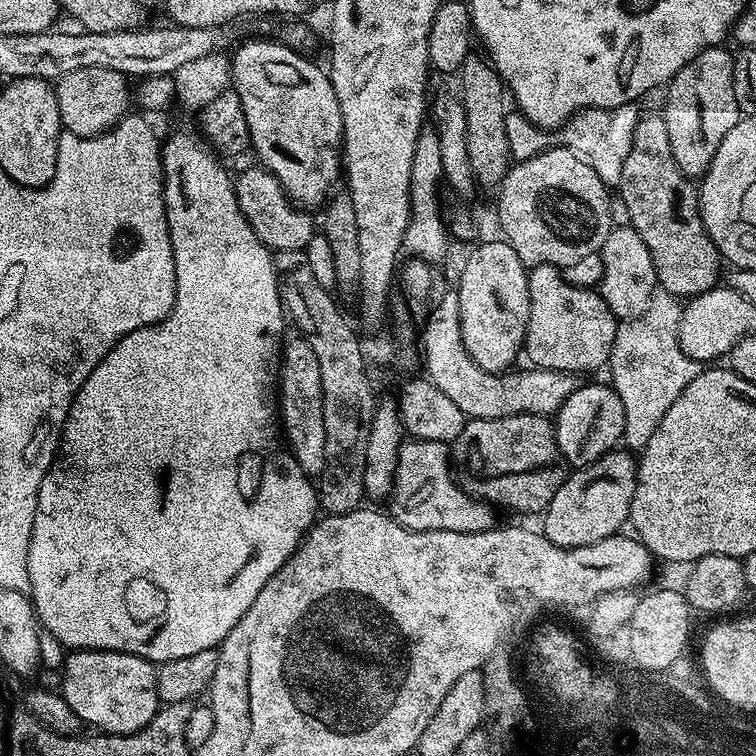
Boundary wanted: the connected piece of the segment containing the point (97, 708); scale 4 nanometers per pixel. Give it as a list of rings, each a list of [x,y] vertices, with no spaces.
[[[72,650],[67,653],[64,657],[64,662],[62,665],[62,673],[64,672],[64,677],[60,680],[60,685],[58,685],[58,691],[64,700],[70,706],[70,710],[74,710],[74,714],[78,714],[78,718],[85,725],[93,724],[93,729],[99,730],[104,734],[111,734],[113,736],[125,736],[131,732],[137,732],[143,728],[148,727],[149,722],[156,717],[156,712],[162,706],[160,703],[160,695],[156,689],[156,668],[154,667],[152,661],[143,660],[138,658],[134,654],[126,654],[125,652],[86,652],[83,650]]]

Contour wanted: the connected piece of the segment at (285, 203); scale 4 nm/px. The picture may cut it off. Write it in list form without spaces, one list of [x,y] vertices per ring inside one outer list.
[[[257,166],[239,173],[235,186],[236,197],[246,222],[250,222],[254,234],[258,234],[258,238],[269,250],[298,252],[307,249],[314,235],[312,220],[308,217],[311,215],[305,209],[293,205],[274,174],[270,174],[263,166]]]

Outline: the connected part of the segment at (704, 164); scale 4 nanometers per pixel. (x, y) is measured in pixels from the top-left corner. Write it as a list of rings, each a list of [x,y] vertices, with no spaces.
[[[724,46],[718,48],[708,48],[702,54],[695,56],[689,64],[682,66],[682,70],[678,70],[678,74],[675,78],[668,81],[666,85],[668,97],[664,100],[662,115],[664,117],[664,121],[666,122],[666,134],[670,136],[670,154],[678,166],[678,170],[682,170],[682,174],[689,178],[703,177],[705,170],[710,166],[710,162],[714,162],[714,154],[718,154],[718,146],[722,146],[722,138],[726,138],[726,134],[730,134],[730,126],[737,124],[742,115],[738,102],[734,98],[734,56],[731,51],[728,53],[726,49],[727,47]]]

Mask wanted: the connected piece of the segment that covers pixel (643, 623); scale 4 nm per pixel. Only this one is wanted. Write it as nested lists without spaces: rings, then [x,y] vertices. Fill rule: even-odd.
[[[656,588],[653,592],[641,595],[634,606],[634,614],[628,619],[626,633],[628,632],[628,652],[632,655],[631,663],[637,669],[648,674],[659,674],[668,668],[674,661],[685,655],[684,647],[688,644],[688,635],[692,632],[692,616],[694,609],[688,604],[683,591],[672,588]]]

